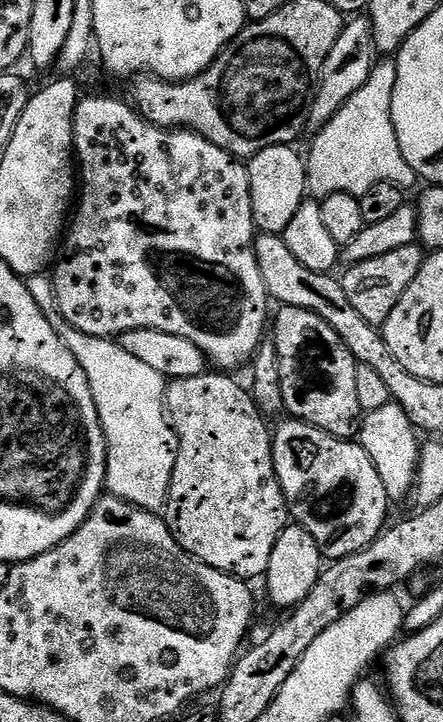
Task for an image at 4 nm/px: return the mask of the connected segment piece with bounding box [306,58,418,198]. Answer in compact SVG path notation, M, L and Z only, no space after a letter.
M384 58L373 67L370 78L338 114L334 114L332 121L321 132L311 137L312 149L306 152L306 167L308 170L307 195L312 198L323 198L335 192L345 192L351 196L360 197L370 190L370 186L378 186L382 182L397 184L399 188L411 190L418 184L418 177L410 162L402 158L402 150L398 146L398 134L394 134L392 121L392 95L396 81L396 65L391 59Z

